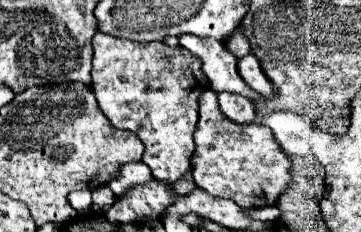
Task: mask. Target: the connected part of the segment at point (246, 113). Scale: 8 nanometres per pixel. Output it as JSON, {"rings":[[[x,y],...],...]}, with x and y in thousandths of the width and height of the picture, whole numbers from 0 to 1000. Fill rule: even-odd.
{"rings":[[[607,397],[607,466],[612,483],[657,534],[690,534],[706,517],[706,457],[679,414],[645,397]]]}

